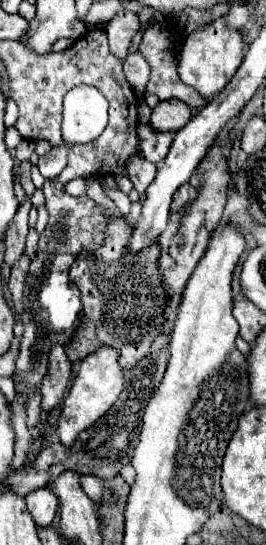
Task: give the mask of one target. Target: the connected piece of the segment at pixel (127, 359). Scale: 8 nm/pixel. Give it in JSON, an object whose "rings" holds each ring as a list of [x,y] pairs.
{"rings":[[[109,218],[107,228],[103,230],[105,232],[103,244],[95,252],[83,250],[71,266],[69,276],[71,276],[71,282],[81,290],[81,304],[83,304],[81,322],[79,322],[73,338],[65,346],[65,352],[67,352],[67,358],[71,364],[87,358],[89,354],[93,354],[95,350],[99,350],[103,346],[111,346],[111,348],[119,350],[121,368],[133,370],[137,366],[137,362],[141,358],[145,358],[145,354],[149,354],[153,340],[163,332],[165,310],[169,306],[169,294],[167,294],[167,288],[163,286],[163,276],[159,272],[161,248],[159,248],[159,242],[155,242],[153,246],[147,246],[147,250],[131,254],[127,250],[127,246],[133,236],[133,228],[135,226],[129,224],[127,218]]]}

